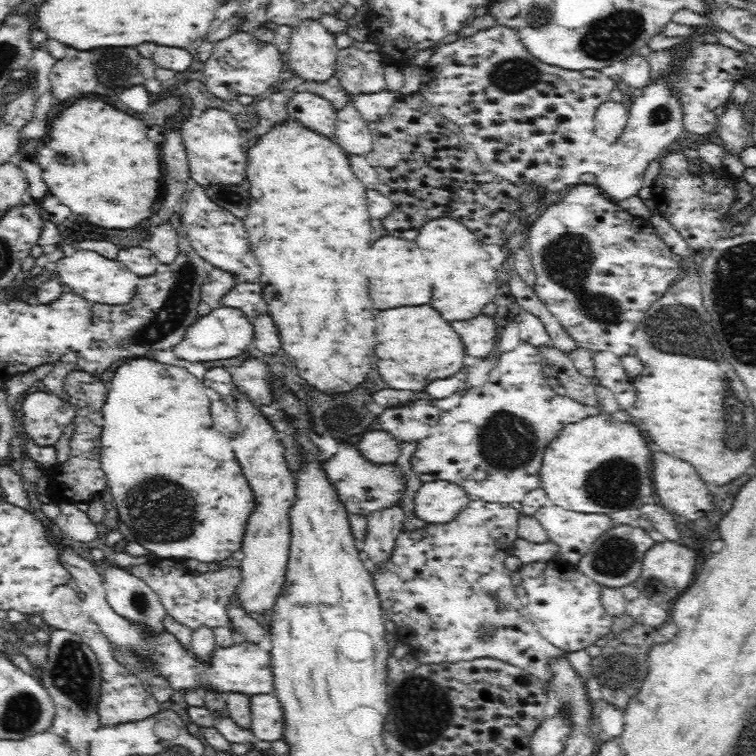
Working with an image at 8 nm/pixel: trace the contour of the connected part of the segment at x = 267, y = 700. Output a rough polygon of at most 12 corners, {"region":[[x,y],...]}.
{"region":[[270,693],[248,695],[247,730],[253,738],[281,738],[278,701]]}

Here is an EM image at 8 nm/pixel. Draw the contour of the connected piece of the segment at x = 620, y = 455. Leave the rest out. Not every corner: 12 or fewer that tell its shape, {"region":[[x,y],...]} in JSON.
{"region":[[610,414],[558,430],[539,487],[607,515],[657,503],[644,440]]}

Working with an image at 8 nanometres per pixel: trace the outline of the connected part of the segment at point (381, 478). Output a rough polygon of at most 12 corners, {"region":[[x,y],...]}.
{"region":[[340,444],[324,462],[347,512],[401,503],[397,465],[372,466]]}

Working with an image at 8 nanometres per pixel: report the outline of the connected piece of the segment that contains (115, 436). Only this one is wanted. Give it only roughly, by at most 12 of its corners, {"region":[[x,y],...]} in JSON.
{"region":[[122,358],[98,462],[132,541],[222,564],[250,489],[182,366]]}

